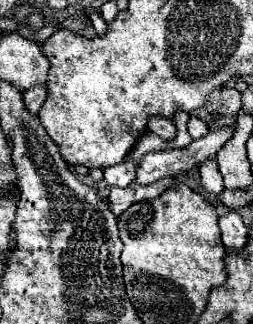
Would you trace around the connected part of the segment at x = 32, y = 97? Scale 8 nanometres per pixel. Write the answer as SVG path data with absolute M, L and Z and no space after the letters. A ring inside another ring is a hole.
M30 90L30 92L24 92L24 106L26 106L26 110L28 110L32 116L38 114L38 110L40 110L42 104L44 104L44 100L46 100L44 90Z

